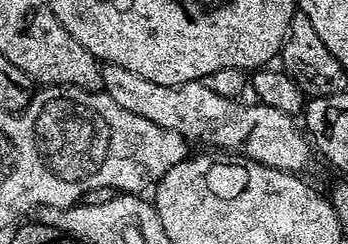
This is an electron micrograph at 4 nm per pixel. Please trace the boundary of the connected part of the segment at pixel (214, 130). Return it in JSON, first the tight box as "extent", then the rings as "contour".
{"extent":[101,64,312,175],"contour":[[[108,64],[102,65],[101,88],[109,97],[116,99],[124,111],[132,111],[132,115],[141,115],[143,119],[152,119],[152,123],[168,127],[168,131],[176,131],[187,142],[203,141],[206,144],[203,146],[237,153],[264,167],[285,173],[302,175],[310,165],[312,145],[307,134],[291,114],[276,111],[276,107],[261,103],[242,106],[241,100],[208,91],[202,81],[189,81],[183,85],[152,83],[152,79],[140,79],[140,75],[124,71],[124,67]]]}

